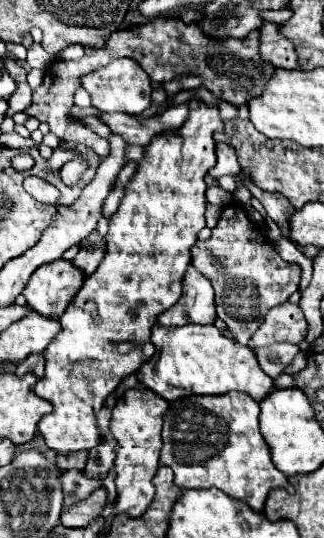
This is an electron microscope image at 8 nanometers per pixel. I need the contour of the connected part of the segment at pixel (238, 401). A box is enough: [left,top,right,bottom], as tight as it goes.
[159,392,293,512]

